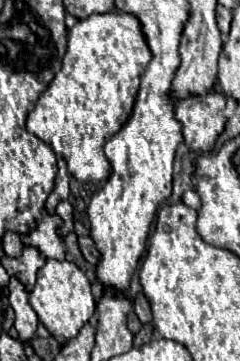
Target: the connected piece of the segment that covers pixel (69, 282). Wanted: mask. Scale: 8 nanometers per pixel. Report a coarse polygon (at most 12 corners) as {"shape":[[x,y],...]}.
{"shape":[[47,260],[29,304],[55,336],[71,340],[95,314],[87,276]]}

